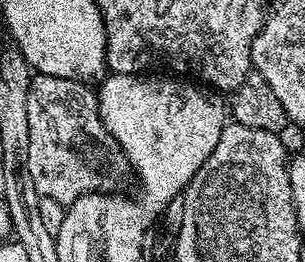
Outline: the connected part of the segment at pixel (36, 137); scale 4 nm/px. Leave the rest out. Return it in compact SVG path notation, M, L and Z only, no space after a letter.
M37 74L35 78L33 78L30 89L28 90L26 114L30 117L30 161L28 162L30 181L34 181L34 189L40 196L54 197L54 201L67 205L78 201L78 197L89 195L91 191L103 191L105 193L115 192L117 188L119 188L116 186L118 186L127 175L130 175L128 156L124 154L124 150L118 145L118 141L106 129L106 125L100 116L100 100L97 92L93 90L89 84L80 83L77 79L63 79L62 77L50 77L49 75Z

